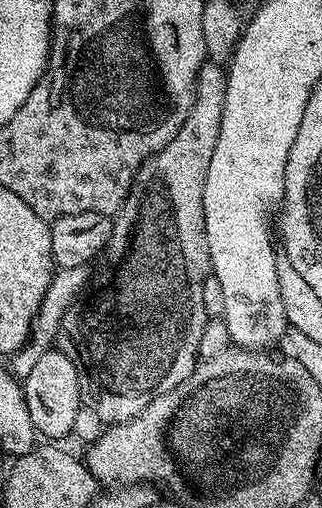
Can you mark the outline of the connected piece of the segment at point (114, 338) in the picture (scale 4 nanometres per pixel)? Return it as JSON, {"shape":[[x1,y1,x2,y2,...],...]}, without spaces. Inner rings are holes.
{"shape":[[219,62,203,64,197,78,195,101,193,102,193,110,189,110,189,118,185,118,181,130,177,130,177,134,173,134,171,141,164,148,153,153,137,170,125,202,119,207,111,221,111,237,105,249,105,257,107,256,108,266,115,269,108,276,99,276,96,280,94,277,88,283,79,299,71,303,69,310,65,310,65,314,59,323,59,331,55,333,55,344,58,351,63,352,65,358,69,358,69,362,73,362,73,366,77,366,80,401,86,407,88,404,104,420,102,422,104,425,120,424,129,418,133,418,141,410,145,410,145,406,154,396,165,394,169,390,173,390,173,386,185,382,185,378,191,376,191,371,195,369,199,360,201,330,205,330,209,319,206,304,202,297,202,286,211,272,211,255,207,249,207,227,205,226,205,210,203,209,203,187,205,186,205,178,209,174,209,161,212,160,213,150,217,146,217,134,219,133,221,114,223,113,223,91,225,89,227,89,227,78,224,65]]}

